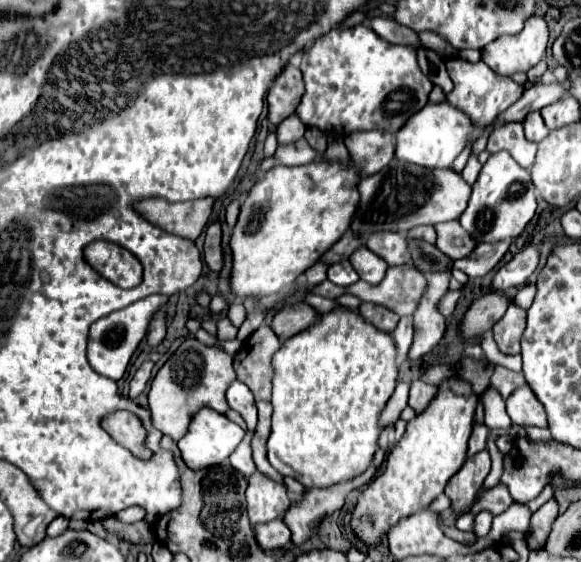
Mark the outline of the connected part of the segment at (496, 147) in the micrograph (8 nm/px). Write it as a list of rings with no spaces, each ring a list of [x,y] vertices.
[[[511,123],[509,127],[501,127],[501,131],[495,131],[489,141],[487,141],[487,151],[499,153],[507,151],[521,167],[529,169],[535,161],[535,151],[537,145],[529,143],[523,135],[523,125],[521,123]]]

